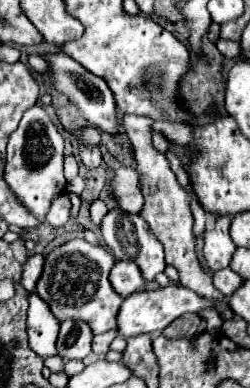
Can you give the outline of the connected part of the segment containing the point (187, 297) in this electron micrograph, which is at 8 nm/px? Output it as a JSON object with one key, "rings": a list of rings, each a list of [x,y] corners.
{"rings":[[[168,285],[168,287],[158,287],[154,291],[136,291],[130,297],[124,299],[120,313],[118,313],[118,333],[124,337],[134,337],[142,333],[156,333],[164,331],[176,317],[190,313],[190,311],[200,311],[204,307],[214,307],[204,297],[198,297],[190,289],[182,285]]]}

